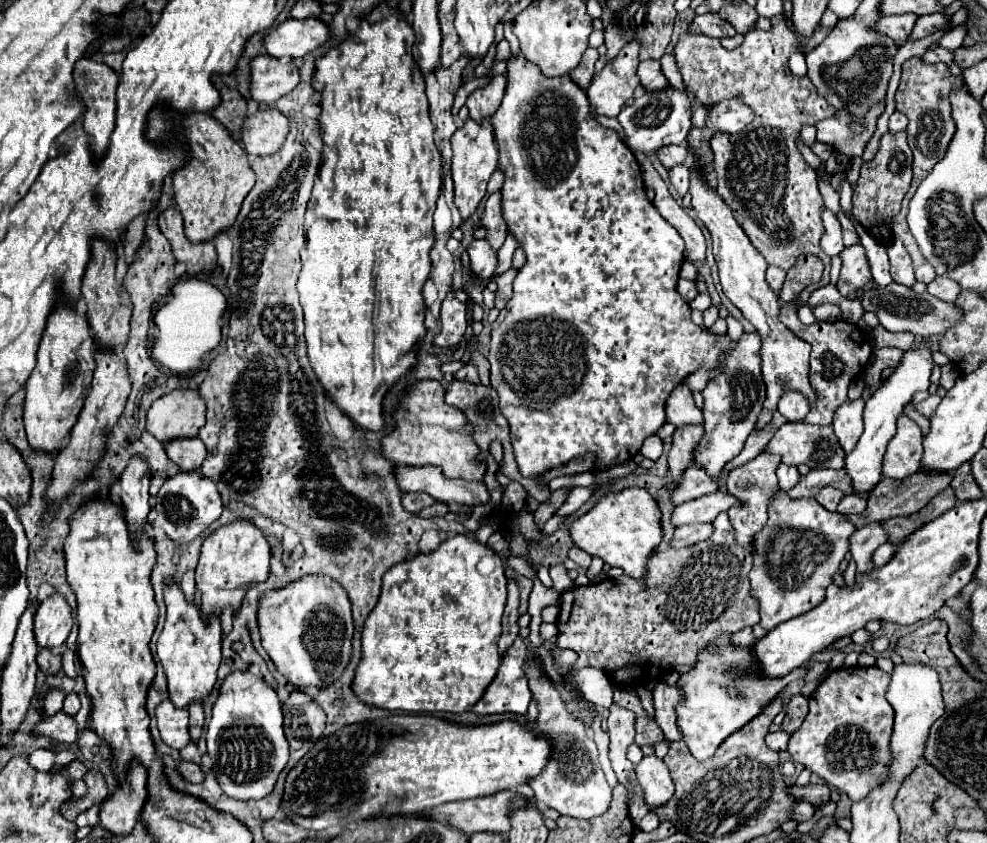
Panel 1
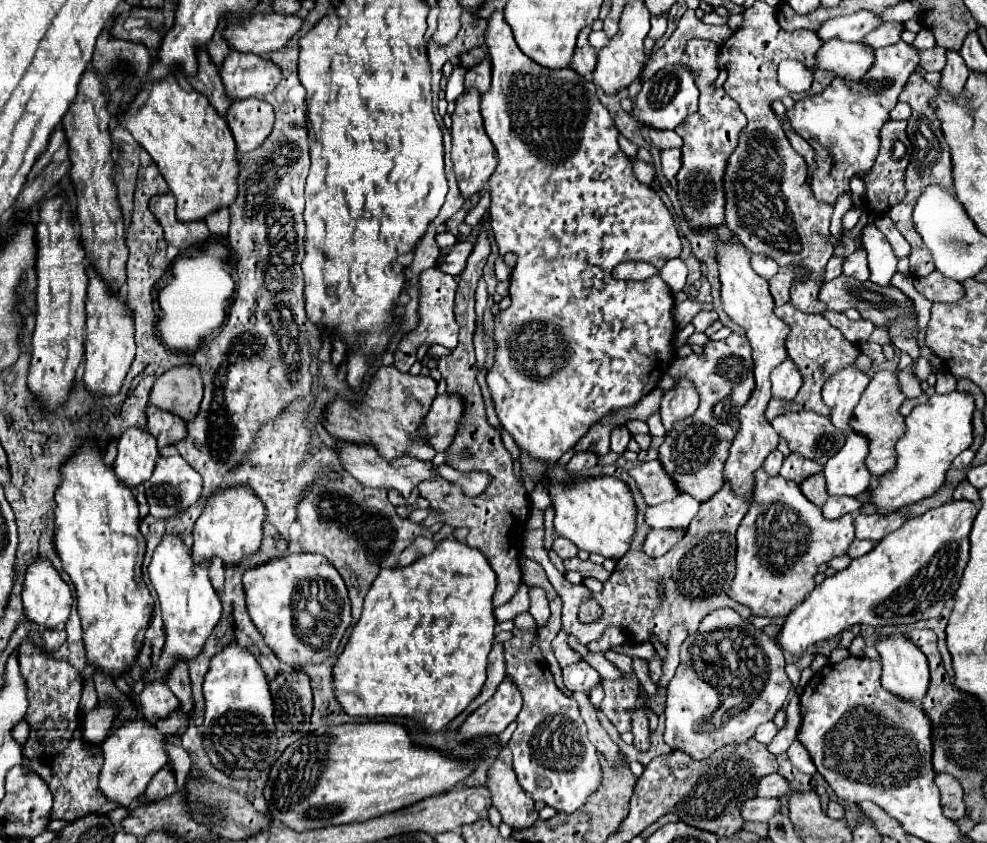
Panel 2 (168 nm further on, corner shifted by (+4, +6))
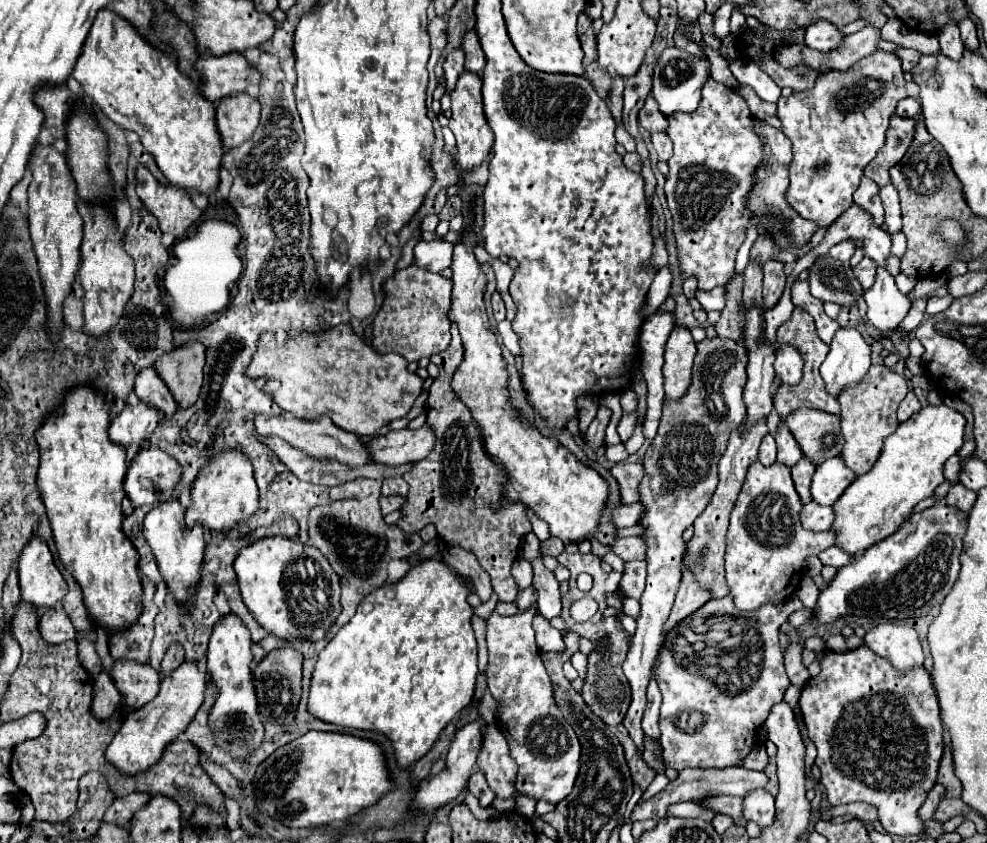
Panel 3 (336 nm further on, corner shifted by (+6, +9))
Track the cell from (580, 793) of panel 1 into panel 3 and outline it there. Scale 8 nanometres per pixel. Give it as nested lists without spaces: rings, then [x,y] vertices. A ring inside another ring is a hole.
[[[532,604],[528,610],[514,616],[492,614],[488,620],[488,690],[500,702],[502,716],[498,720],[504,732],[510,754],[518,764],[516,788],[522,796],[558,804],[576,784],[580,770],[580,742],[574,728],[560,714],[554,700],[554,686],[542,664],[532,618],[538,608]]]

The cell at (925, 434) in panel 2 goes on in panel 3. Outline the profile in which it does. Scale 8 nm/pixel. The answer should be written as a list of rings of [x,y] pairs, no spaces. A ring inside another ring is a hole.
[[[928,404],[916,414],[912,414],[912,418],[902,422],[896,428],[896,432],[884,440],[882,454],[872,466],[872,470],[858,476],[842,494],[842,498],[834,504],[836,520],[832,524],[832,530],[836,530],[836,536],[838,536],[836,544],[846,552],[850,552],[852,556],[860,556],[872,544],[894,534],[900,528],[900,524],[912,514],[912,508],[920,500],[930,498],[934,490],[944,482],[944,462],[962,448],[964,426],[966,426],[966,418],[958,410],[946,404]]]

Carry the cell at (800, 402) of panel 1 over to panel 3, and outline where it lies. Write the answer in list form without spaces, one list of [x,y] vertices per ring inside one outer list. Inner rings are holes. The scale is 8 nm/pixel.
[[[780,346],[776,352],[776,362],[774,362],[774,372],[780,378],[782,384],[796,384],[802,378],[802,356],[796,348],[790,346]]]

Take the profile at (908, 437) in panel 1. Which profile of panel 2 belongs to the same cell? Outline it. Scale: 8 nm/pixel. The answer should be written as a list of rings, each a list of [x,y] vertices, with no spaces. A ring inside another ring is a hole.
[[[878,371],[870,379],[870,385],[862,393],[862,399],[860,399],[858,407],[854,409],[854,413],[850,417],[850,429],[860,433],[860,435],[864,435],[868,439],[870,451],[866,455],[866,469],[874,477],[880,477],[880,475],[888,473],[896,465],[896,449],[894,449],[894,445],[896,445],[898,437],[904,433],[904,417],[898,413],[898,409],[900,409],[904,399],[906,397],[900,391],[896,373],[892,373],[892,371]]]

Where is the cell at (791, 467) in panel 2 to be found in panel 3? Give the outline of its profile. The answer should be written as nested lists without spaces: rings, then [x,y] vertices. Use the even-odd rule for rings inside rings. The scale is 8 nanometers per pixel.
[[[780,422],[778,432],[776,432],[776,444],[778,444],[778,462],[792,468],[804,454],[798,446],[798,442],[792,438],[792,434],[788,432],[788,428],[784,426],[784,422]]]

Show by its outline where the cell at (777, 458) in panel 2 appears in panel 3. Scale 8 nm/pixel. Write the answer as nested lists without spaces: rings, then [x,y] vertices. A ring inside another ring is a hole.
[[[766,434],[762,444],[760,444],[760,454],[758,454],[758,460],[764,464],[764,466],[770,466],[776,462],[776,440],[774,436]]]

